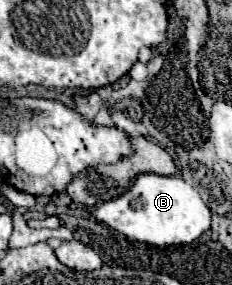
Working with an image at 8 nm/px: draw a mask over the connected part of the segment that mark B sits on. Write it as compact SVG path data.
M140 174L130 190L110 202L96 208L96 218L112 230L124 234L128 240L138 240L152 246L178 246L194 242L202 232L210 228L210 210L202 202L200 194L176 176Z

